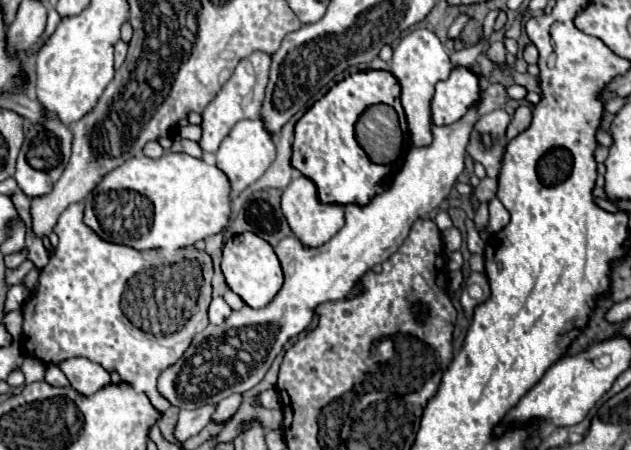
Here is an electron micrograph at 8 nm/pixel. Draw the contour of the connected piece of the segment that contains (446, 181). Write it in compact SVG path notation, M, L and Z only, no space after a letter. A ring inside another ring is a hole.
M478 107L468 109L468 113L460 121L448 127L432 127L432 133L434 133L432 145L424 149L410 149L406 153L402 167L398 169L390 187L384 193L374 195L368 205L346 205L346 225L330 241L326 241L320 247L304 247L304 243L298 237L290 235L274 247L284 269L284 285L278 291L278 295L262 309L250 309L250 305L244 305L240 311L234 311L222 327L210 325L208 329L196 335L196 339L192 341L192 347L184 355L186 359L194 355L192 351L198 347L198 341L202 341L202 335L224 333L228 329L240 329L248 325L262 325L262 327L270 327L270 333L274 333L274 343L268 351L268 359L264 365L258 365L256 369L252 369L250 377L240 379L232 387L222 389L218 395L202 403L218 405L224 397L232 393L244 393L252 389L264 377L264 373L268 371L276 355L284 349L284 345L310 327L310 323L314 321L314 309L318 305L326 301L344 299L362 275L366 275L376 263L386 261L392 253L398 251L398 247L406 241L412 223L420 219L422 215L430 213L432 209L436 209L448 197L458 175L464 171L464 155L466 155L468 137L470 137L472 125L478 119L476 111Z

